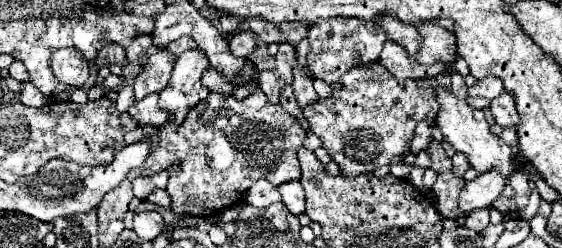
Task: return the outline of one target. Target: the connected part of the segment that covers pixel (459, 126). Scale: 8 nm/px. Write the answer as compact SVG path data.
M440 87L436 91L436 101L440 105L438 109L438 115L436 115L436 125L442 129L446 141L456 149L456 151L462 151L468 155L470 159L470 165L474 169L478 169L480 173L496 167L500 169L504 175L510 175L518 163L512 159L512 149L508 145L504 145L504 141L494 135L484 119L484 113L480 109L474 109L466 103L466 99L458 99L448 87Z

